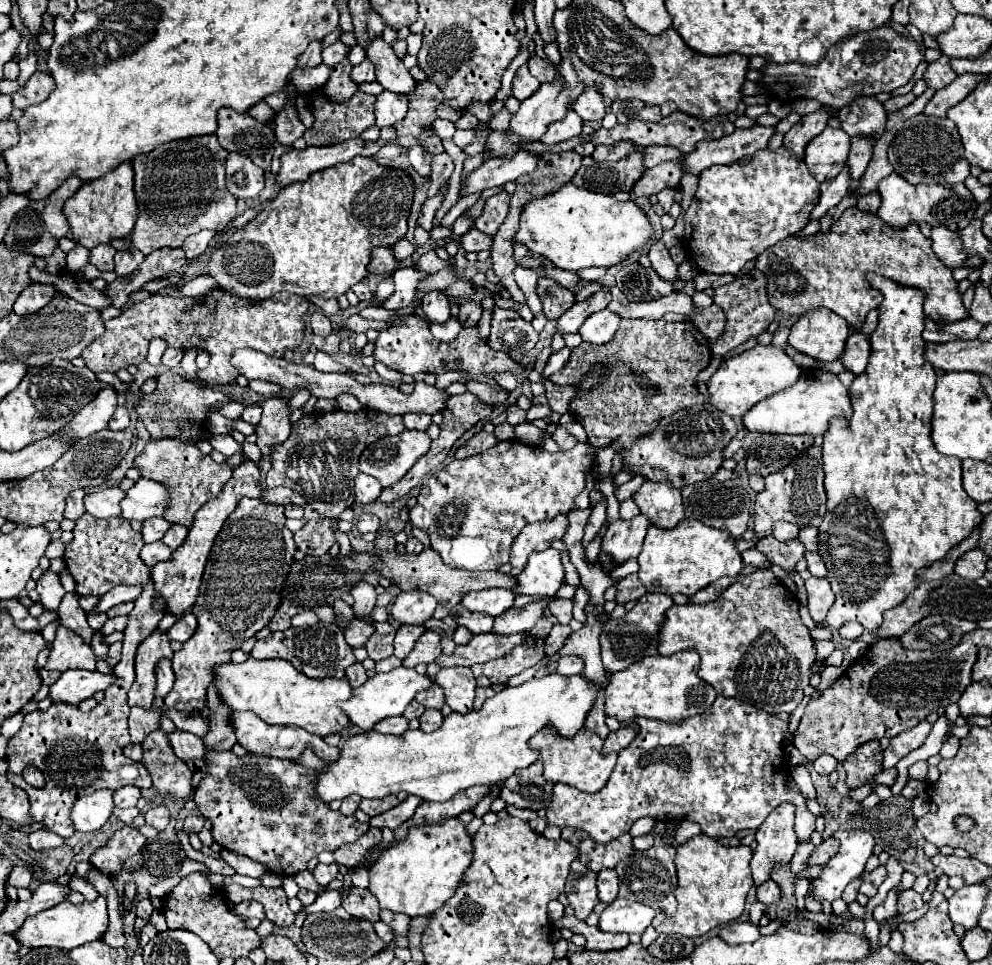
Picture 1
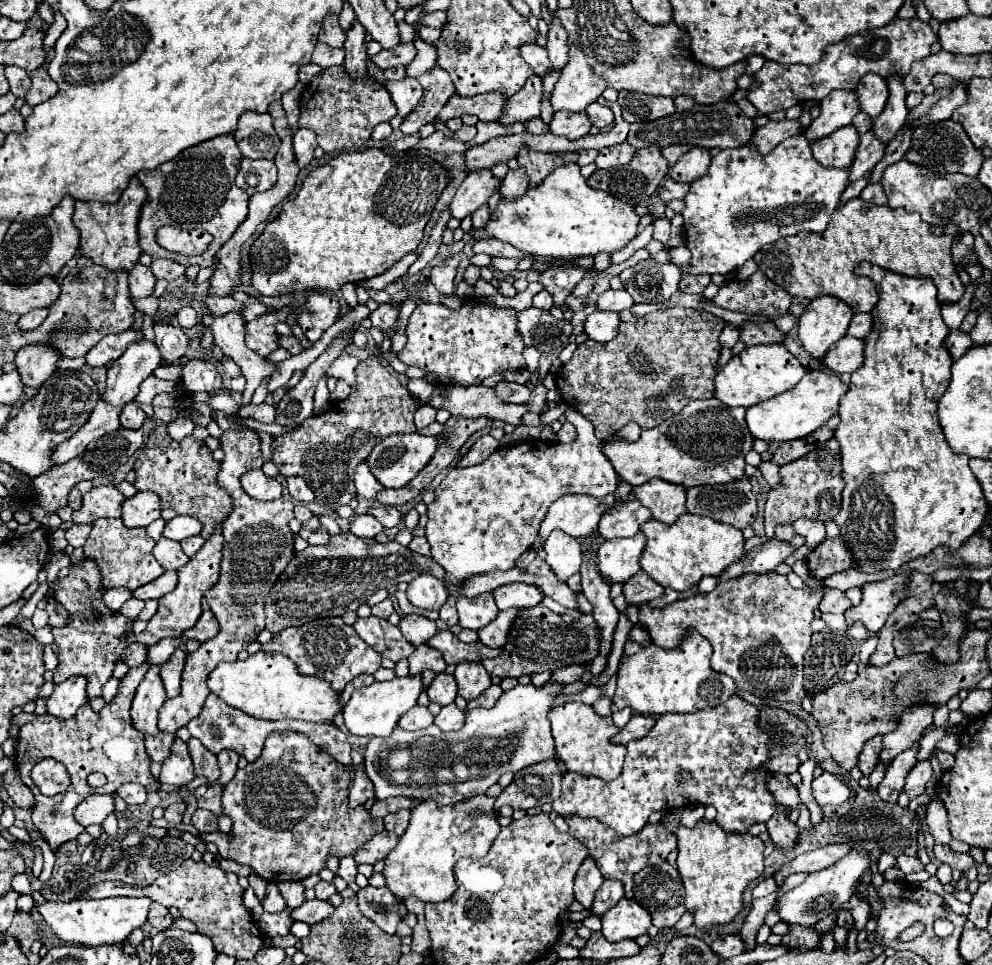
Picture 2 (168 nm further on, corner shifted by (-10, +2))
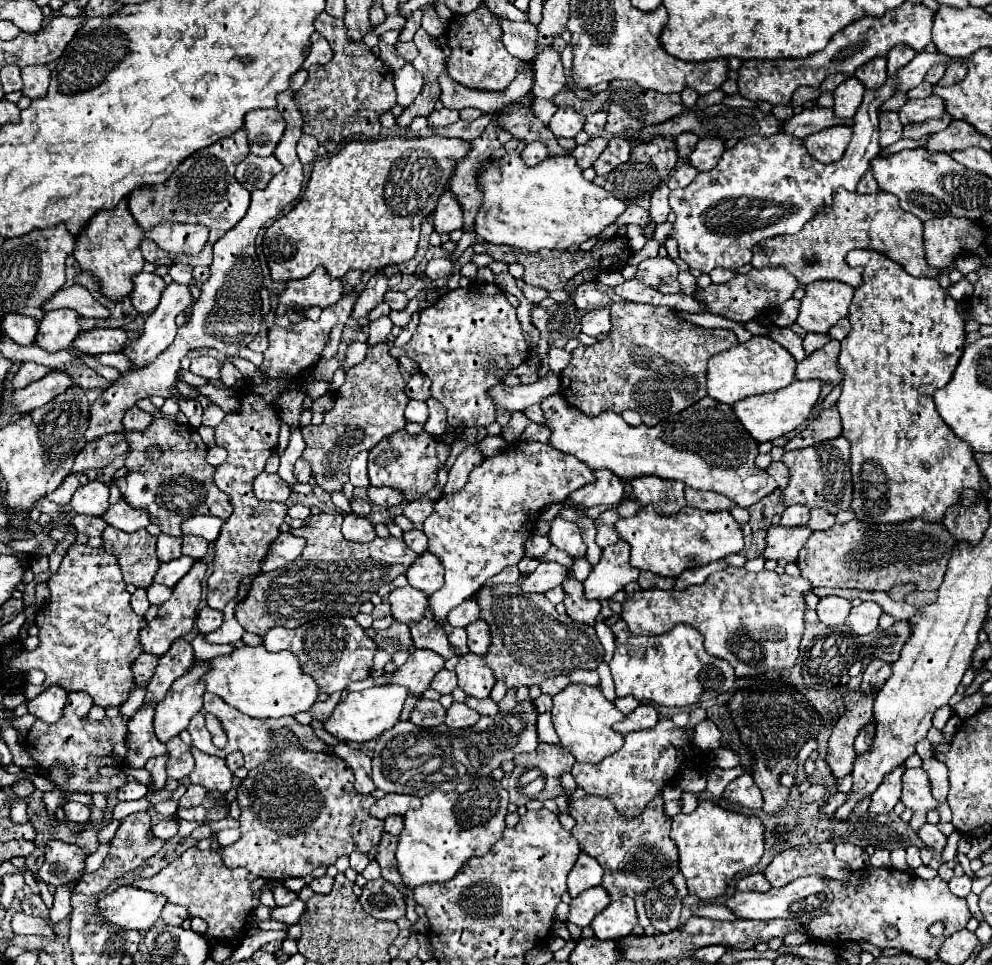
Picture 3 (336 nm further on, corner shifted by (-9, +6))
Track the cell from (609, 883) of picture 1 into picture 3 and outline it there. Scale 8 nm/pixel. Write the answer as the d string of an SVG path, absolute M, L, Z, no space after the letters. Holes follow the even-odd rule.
M602 885L586 889L570 903L570 915L568 923L574 923L578 927L586 927L592 923L592 919L610 903L610 897L606 895L606 889Z

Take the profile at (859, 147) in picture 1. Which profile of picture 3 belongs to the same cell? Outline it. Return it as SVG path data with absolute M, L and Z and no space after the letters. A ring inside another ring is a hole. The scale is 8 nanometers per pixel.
M896 45L896 47L888 53L888 57L886 57L886 61L888 61L888 77L896 77L896 73L898 73L904 65L908 65L914 57L916 57L916 51L914 51L914 49L910 49L910 47L906 47L906 45Z

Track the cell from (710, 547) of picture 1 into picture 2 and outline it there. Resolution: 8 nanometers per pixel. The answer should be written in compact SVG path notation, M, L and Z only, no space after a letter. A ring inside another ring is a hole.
M685 513L673 525L665 525L661 521L647 521L639 527L639 531L647 537L645 549L639 557L639 565L645 573L649 573L659 585L671 587L675 591L687 591L697 585L707 575L723 573L731 563L741 559L743 555L743 533L727 523L719 523L707 517Z

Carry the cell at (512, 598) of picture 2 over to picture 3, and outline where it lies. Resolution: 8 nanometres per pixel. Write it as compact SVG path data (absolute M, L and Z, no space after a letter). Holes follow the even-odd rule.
M542 561L538 565L538 569L534 573L530 573L522 583L520 583L520 589L522 591L528 591L528 593L546 593L548 589L552 587L558 587L564 577L568 575L568 569L558 565L558 563L548 563L548 561Z

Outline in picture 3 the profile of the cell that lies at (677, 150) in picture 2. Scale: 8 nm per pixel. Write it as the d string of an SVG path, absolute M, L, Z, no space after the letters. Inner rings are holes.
M694 133L678 135L678 137L676 137L676 151L678 151L678 157L686 159L686 157L692 153L692 149L694 149L696 141L698 141L698 137L696 137Z

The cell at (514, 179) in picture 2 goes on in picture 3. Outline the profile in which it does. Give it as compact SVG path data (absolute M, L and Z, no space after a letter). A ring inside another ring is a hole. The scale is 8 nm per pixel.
M534 141L534 143L530 143L530 145L526 145L526 149L522 151L522 161L526 163L526 165L538 165L540 161L544 161L546 159L546 155L548 155L548 149L546 149L546 145L542 145L542 143L538 143L538 141Z

